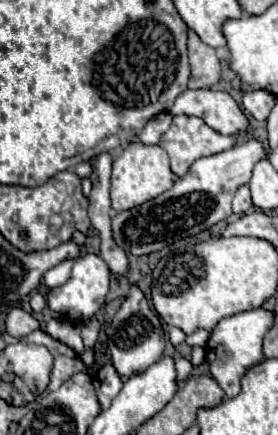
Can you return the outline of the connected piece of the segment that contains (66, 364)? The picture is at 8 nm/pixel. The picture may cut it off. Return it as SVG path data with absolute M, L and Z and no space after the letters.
M35 330L35 332L27 334L23 340L31 342L31 344L43 344L45 348L49 348L49 352L53 352L55 364L53 364L53 370L51 370L51 382L47 386L49 392L57 390L71 374L85 370L85 364L81 362L79 354L75 350L71 350L69 346L65 346L59 340L51 338L43 330Z

